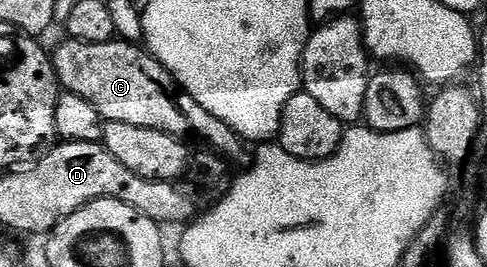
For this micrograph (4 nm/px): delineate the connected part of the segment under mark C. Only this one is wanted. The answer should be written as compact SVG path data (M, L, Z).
M64 40L56 51L51 51L50 57L56 70L56 81L61 87L67 93L82 96L82 100L90 100L105 122L154 128L181 140L197 138L208 145L205 147L211 153L219 154L229 163L237 164L243 160L244 139L236 135L234 128L222 124L218 116L206 112L206 108L202 108L194 96L187 94L172 79L172 73L143 45L123 40L102 44Z

